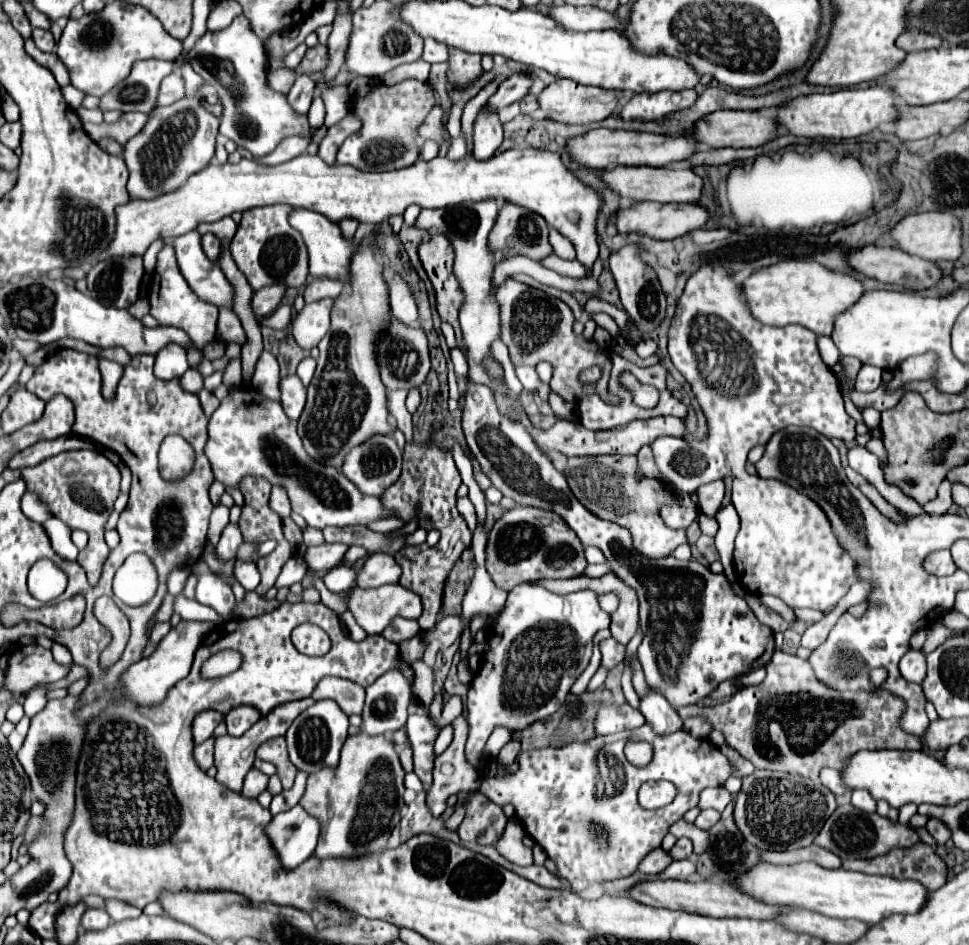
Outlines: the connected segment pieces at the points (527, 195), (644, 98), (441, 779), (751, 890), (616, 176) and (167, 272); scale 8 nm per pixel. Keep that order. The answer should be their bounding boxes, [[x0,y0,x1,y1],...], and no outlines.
[[109,148,603,268],[619,90,697,120],[427,716,483,816],[737,862,929,926],[601,166,703,202],[149,246,217,348]]

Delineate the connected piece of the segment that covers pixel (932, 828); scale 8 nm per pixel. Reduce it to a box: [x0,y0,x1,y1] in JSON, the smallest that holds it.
[925,818,951,846]

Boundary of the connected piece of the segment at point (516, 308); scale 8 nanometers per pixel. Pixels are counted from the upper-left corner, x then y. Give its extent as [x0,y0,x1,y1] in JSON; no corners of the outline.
[497,278,619,404]

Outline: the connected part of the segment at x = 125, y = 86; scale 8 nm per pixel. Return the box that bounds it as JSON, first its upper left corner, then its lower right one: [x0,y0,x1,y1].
[99,60,173,112]

